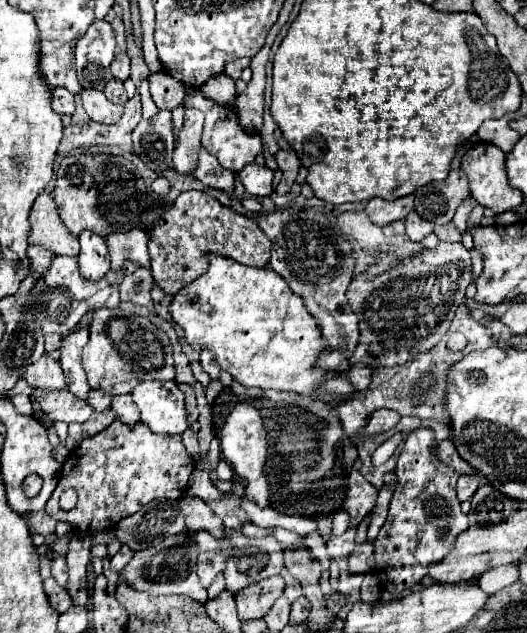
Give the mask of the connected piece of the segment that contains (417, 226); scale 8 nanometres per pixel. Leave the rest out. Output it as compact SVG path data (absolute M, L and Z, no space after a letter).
M410 212L406 216L406 234L412 242L420 242L424 236L432 234L432 228L434 228L434 224L420 218L416 212Z

